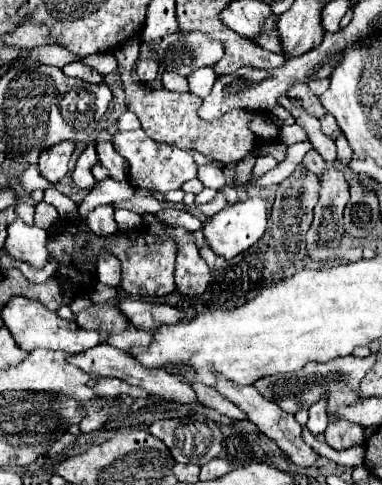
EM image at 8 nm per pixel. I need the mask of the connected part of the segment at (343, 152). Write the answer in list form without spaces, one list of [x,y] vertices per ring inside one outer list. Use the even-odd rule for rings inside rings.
[[[339,134],[339,136],[335,138],[335,144],[337,144],[337,160],[339,160],[341,164],[349,164],[353,152],[351,152],[351,148],[349,148],[349,144],[347,144],[347,140],[345,140],[345,136]]]

